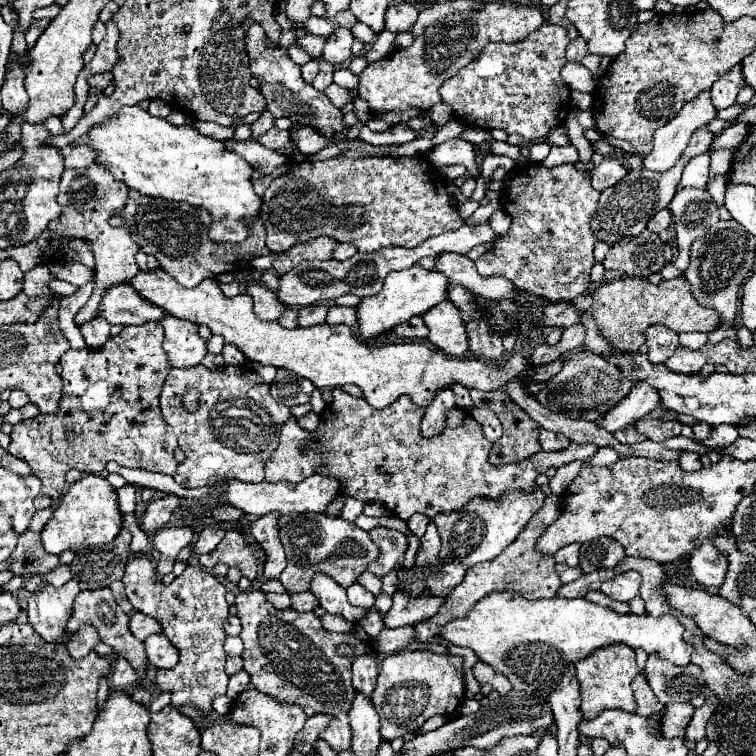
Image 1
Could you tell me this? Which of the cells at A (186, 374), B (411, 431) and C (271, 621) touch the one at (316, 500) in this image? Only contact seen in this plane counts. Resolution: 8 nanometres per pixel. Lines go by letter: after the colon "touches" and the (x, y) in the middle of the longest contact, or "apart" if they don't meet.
A: touches (244, 481)
B: touches (308, 477)
C: apart

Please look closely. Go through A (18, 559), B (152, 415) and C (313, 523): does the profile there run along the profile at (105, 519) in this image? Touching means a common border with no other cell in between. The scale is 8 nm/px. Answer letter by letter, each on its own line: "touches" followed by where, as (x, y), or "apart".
A: touches (40, 535)
B: touches (62, 494)
C: apart

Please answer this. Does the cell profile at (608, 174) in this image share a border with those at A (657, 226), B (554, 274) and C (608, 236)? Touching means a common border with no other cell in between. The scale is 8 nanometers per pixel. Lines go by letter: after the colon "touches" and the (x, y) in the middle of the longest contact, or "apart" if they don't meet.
A: apart
B: touches (592, 184)
C: touches (615, 183)

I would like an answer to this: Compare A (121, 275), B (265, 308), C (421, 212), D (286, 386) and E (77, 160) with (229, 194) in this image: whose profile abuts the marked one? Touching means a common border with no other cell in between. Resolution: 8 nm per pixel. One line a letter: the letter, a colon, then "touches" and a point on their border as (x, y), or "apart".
A: touches (112, 174)
B: apart
C: touches (260, 206)
D: apart
E: touches (94, 151)

